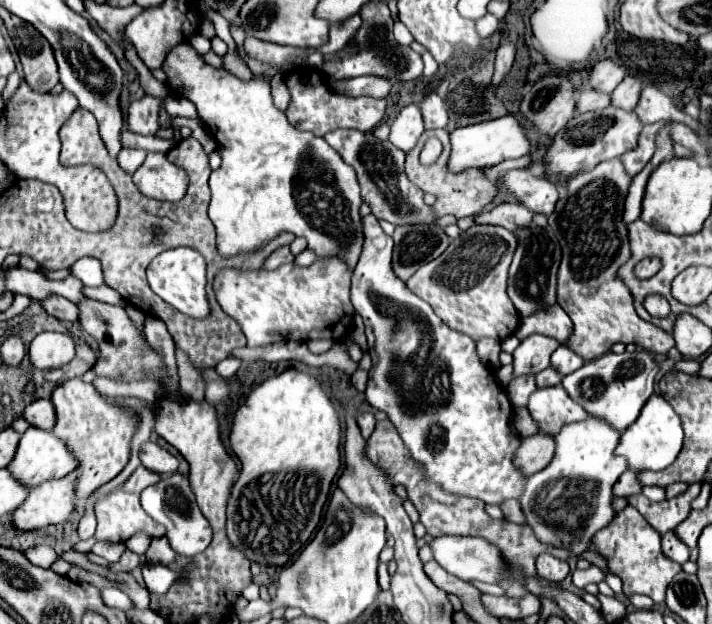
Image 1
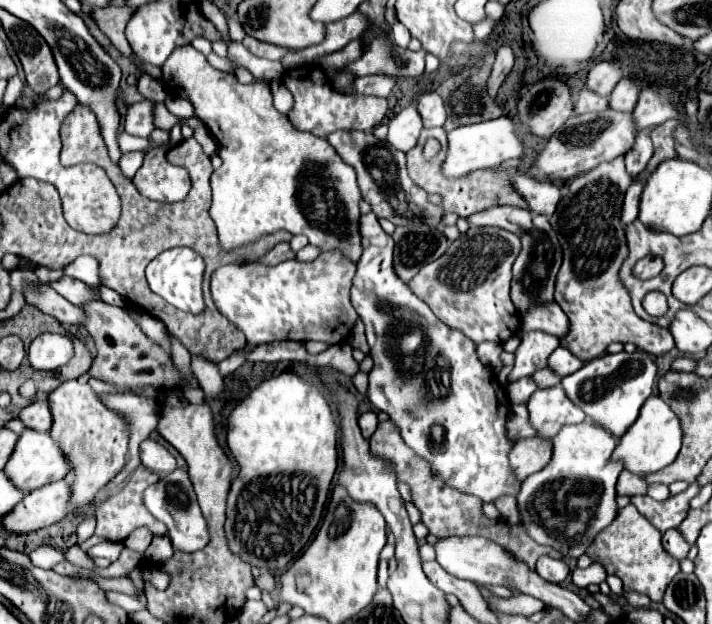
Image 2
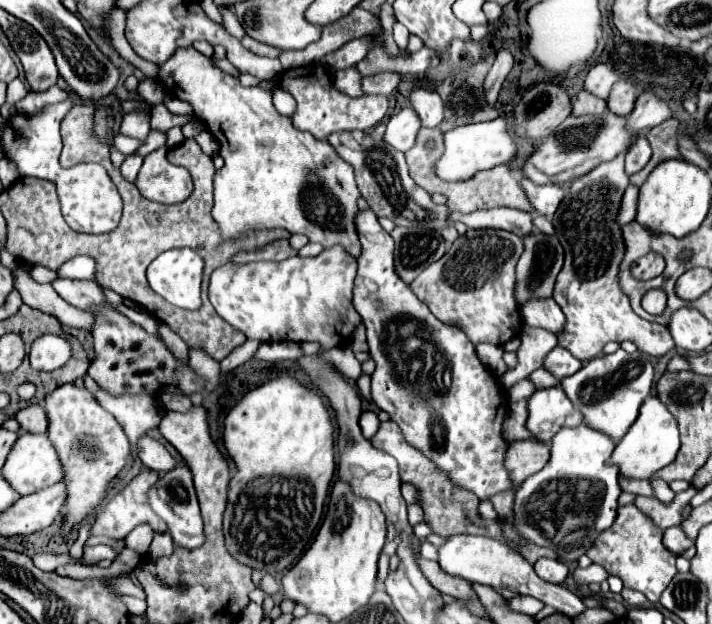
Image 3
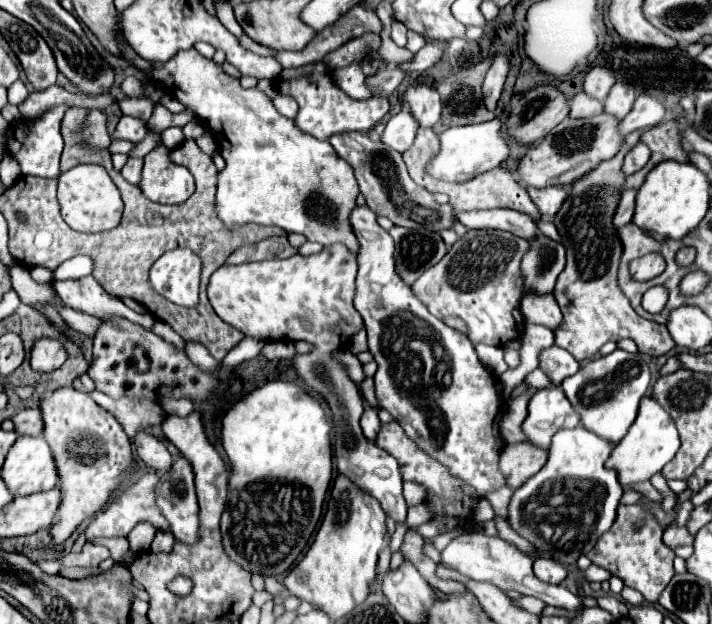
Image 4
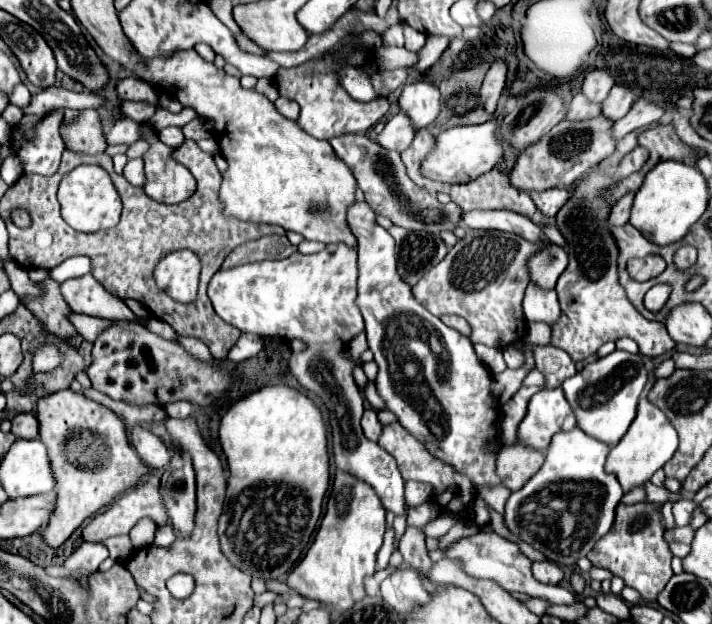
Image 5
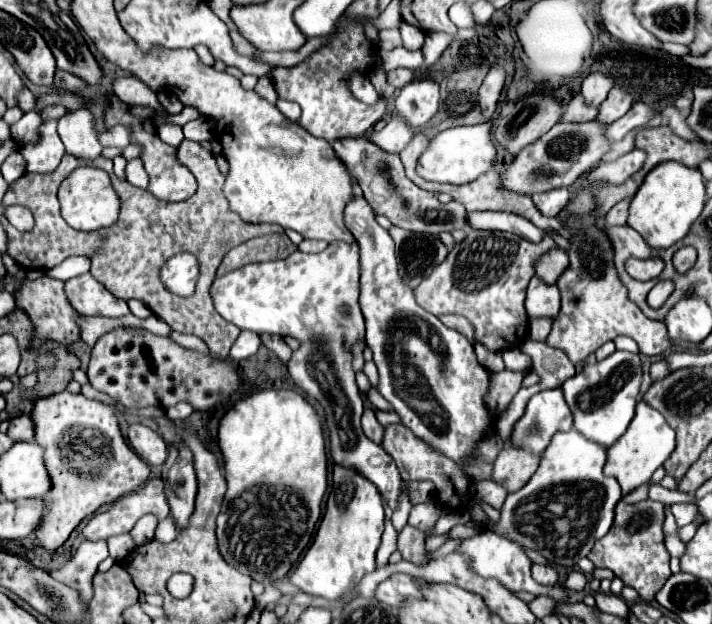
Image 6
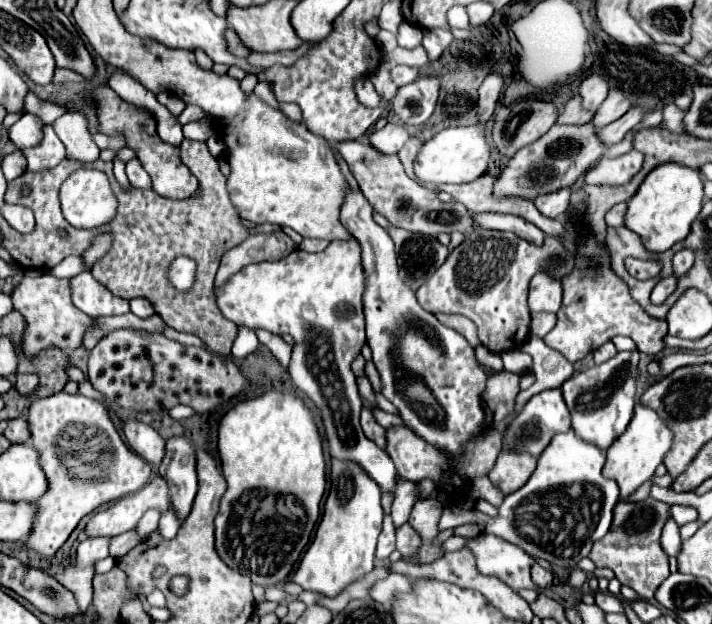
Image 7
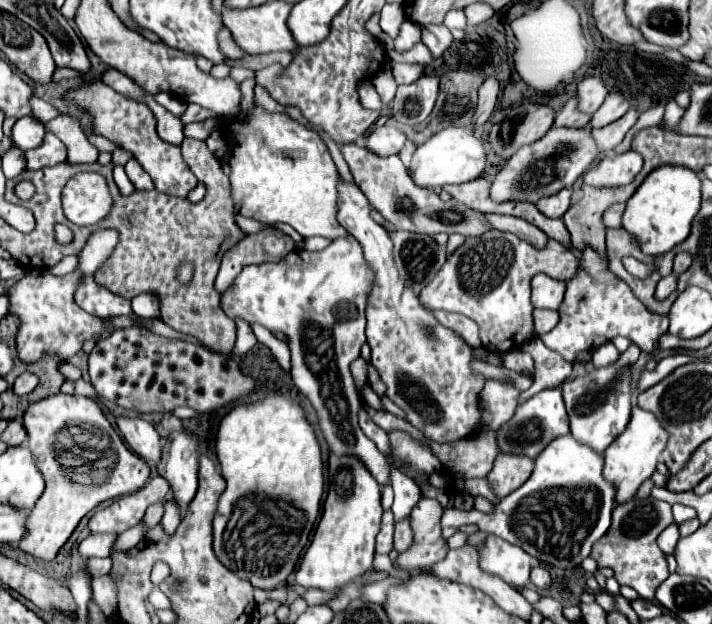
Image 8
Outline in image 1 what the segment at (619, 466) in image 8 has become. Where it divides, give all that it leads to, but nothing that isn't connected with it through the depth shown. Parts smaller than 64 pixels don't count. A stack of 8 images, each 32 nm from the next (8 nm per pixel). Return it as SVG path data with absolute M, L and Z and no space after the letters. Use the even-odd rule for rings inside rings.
M652 394L648 404L644 404L642 414L622 434L620 444L616 448L616 454L626 456L628 458L628 468L634 470L634 472L662 470L676 460L678 452L682 450L682 438L684 438L684 430L682 430L680 416L674 412L674 408L670 406L670 402L664 396Z

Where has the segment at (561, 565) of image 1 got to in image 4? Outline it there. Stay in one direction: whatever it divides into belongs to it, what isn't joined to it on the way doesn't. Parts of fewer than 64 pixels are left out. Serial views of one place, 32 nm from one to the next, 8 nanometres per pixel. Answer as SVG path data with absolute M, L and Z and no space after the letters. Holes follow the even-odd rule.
M538 558L534 562L534 572L540 580L550 582L550 584L560 584L568 574L566 568L560 562L552 560L552 558Z

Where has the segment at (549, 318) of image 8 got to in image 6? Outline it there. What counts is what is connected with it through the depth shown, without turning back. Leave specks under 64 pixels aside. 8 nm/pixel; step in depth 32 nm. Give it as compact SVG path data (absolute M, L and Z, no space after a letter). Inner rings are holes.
M532 320L528 324L528 338L536 340L536 342L546 342L550 328L552 328L550 320Z

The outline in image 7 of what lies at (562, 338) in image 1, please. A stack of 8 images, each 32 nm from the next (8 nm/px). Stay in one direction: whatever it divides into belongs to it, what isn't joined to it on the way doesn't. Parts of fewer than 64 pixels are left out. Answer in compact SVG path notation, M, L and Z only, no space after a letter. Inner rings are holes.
M546 276L532 278L530 292L528 292L530 314L536 314L536 312L556 314L560 310L560 300L562 300L562 288L558 280L548 280Z

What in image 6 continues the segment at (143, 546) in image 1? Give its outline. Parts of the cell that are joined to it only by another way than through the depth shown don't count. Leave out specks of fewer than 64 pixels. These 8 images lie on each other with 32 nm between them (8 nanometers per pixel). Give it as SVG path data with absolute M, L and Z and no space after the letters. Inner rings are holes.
M142 516L142 520L130 532L130 536L136 542L136 546L142 546L142 544L146 544L146 542L150 542L154 538L156 524L158 524L156 516Z

